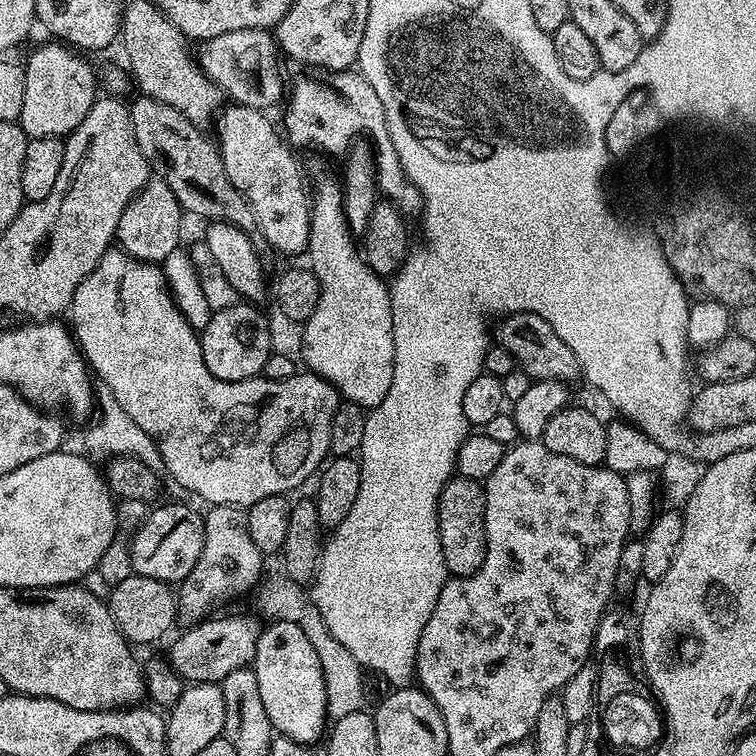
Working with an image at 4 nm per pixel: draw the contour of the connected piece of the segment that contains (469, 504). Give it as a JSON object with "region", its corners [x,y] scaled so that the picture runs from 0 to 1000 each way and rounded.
{"region":[[[599,628],[579,659],[577,684],[589,753],[598,762],[620,762],[631,757],[640,742],[640,648],[636,636]]]}

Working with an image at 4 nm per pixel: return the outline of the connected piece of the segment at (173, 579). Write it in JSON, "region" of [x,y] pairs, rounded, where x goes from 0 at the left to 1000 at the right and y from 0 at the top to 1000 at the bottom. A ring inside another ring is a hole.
{"region":[[[217,667],[204,673],[175,709],[175,721],[169,725],[169,735],[175,739],[173,755],[181,762],[209,765],[224,775],[237,774],[251,754],[257,754],[257,743],[262,743],[269,721],[269,681],[243,667]]]}

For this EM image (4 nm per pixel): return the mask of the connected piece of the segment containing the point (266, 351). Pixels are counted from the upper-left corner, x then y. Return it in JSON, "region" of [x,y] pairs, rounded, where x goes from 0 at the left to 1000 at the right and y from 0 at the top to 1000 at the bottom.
{"region":[[[328,399],[303,402],[300,407],[282,411],[278,426],[263,440],[267,474],[272,489],[283,500],[299,505],[332,503],[343,499],[352,484],[352,474],[360,470],[360,439],[343,413],[343,406]]]}

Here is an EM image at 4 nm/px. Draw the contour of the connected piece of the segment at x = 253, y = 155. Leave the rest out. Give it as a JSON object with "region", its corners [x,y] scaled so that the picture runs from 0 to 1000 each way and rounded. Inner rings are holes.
{"region":[[[303,136],[284,155],[283,185],[299,230],[336,278],[336,288],[341,288],[341,299],[354,328],[386,339],[390,333],[401,335],[407,325],[413,287],[410,254],[402,250],[402,233],[397,229],[397,217],[390,206],[393,202],[382,194],[368,169],[365,176],[364,167],[349,153],[353,152],[343,143]]]}

